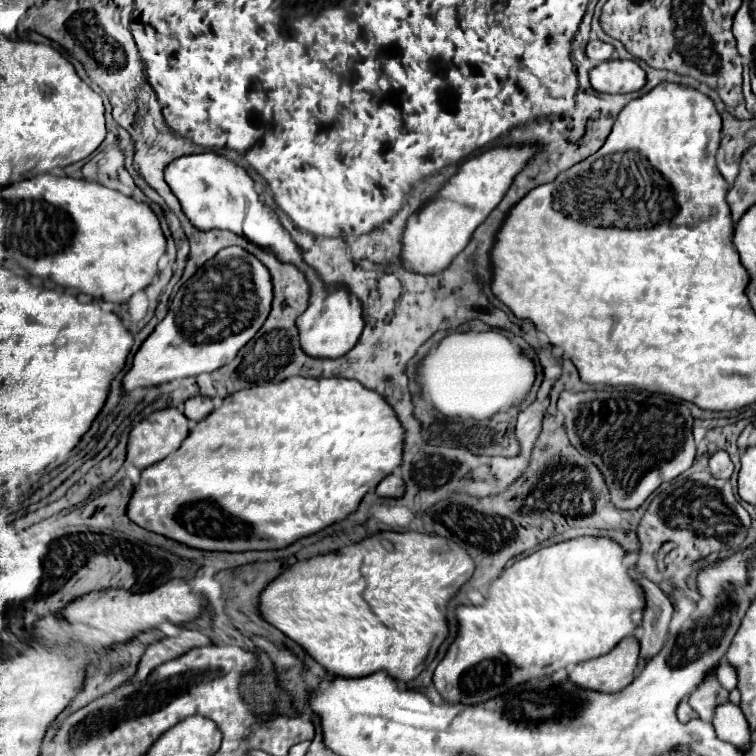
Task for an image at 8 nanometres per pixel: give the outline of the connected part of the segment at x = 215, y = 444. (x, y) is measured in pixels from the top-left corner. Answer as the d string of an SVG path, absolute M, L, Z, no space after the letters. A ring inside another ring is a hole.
M290 378L280 384L264 384L264 386L246 388L246 390L240 390L224 398L224 402L216 410L212 410L204 420L194 424L194 428L190 430L190 436L184 440L184 444L176 452L172 452L172 456L160 460L160 464L154 464L152 468L142 470L140 484L136 486L132 500L128 504L128 516L138 526L150 532L162 534L166 538L172 538L176 542L182 542L198 550L218 550L218 552L280 550L356 512L362 498L370 490L374 490L376 484L384 480L384 476L390 476L390 472L394 472L394 468L402 464L402 456L404 456L404 428L394 408L378 392L364 388L358 380L346 380L346 378L316 378L316 380Z

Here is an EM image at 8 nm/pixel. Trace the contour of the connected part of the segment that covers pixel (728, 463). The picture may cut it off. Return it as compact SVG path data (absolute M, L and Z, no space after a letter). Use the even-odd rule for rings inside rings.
M724 450L716 452L716 454L710 458L708 470L710 470L710 474L712 474L714 478L730 478L734 466L732 466L732 460L730 460L728 452L724 452Z

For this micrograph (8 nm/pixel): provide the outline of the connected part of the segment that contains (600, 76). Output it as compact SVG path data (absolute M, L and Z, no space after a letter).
M608 60L590 72L590 84L602 94L628 94L644 88L646 74L634 60Z

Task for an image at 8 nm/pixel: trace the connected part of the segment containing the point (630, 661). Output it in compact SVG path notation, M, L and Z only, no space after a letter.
M628 636L628 638L624 638L620 644L616 644L616 648L612 648L608 654L578 664L578 666L570 672L570 680L572 680L576 686L588 688L588 690L620 692L622 688L626 688L626 686L634 680L634 670L638 668L638 650L640 650L638 638L636 638L636 636Z

